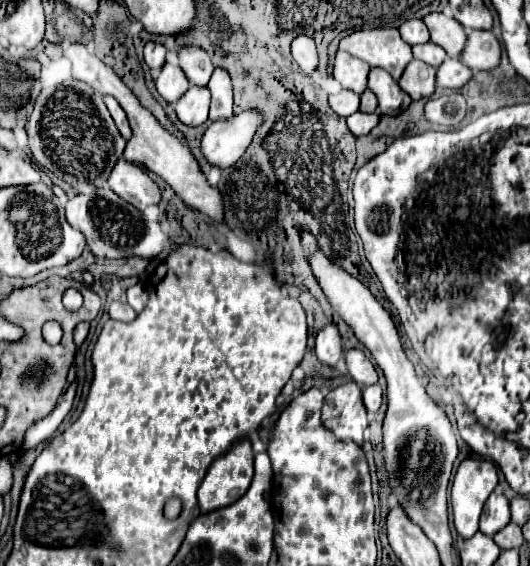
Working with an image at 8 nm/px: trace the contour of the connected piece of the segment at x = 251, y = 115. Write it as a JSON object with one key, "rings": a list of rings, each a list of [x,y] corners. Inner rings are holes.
{"rings":[[[243,110],[227,120],[213,122],[201,138],[201,150],[209,164],[219,168],[233,166],[243,156],[261,124],[263,114],[259,110]]]}

